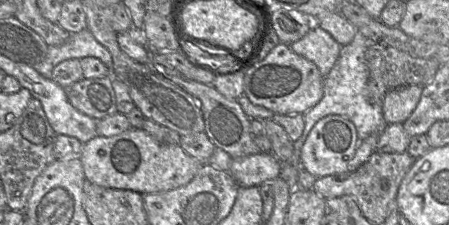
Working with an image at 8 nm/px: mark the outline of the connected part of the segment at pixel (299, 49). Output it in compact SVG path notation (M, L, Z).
M313 23L307 34L289 45L291 50L313 62L325 78L336 63L341 45L321 27Z

